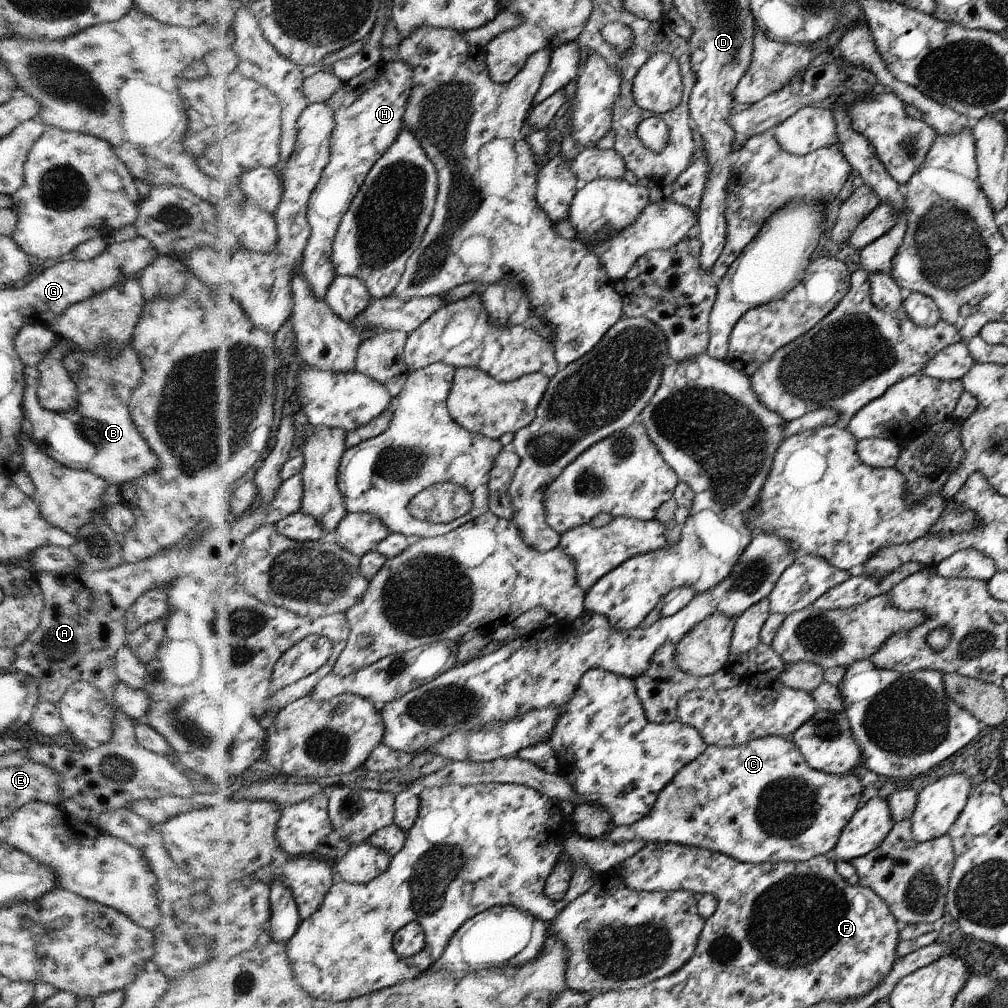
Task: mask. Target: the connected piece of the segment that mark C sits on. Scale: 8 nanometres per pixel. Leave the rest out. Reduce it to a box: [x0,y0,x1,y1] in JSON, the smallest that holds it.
[603,736,862,863]

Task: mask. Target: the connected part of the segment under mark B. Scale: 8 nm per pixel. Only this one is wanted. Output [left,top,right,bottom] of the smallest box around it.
[23,341,160,485]

